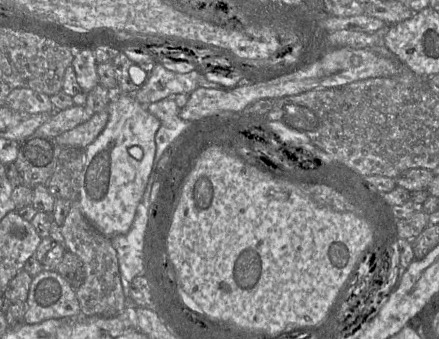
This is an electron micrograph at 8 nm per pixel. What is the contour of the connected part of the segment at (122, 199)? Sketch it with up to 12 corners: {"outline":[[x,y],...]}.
{"outline":[[114,92],[84,150],[78,205],[113,238],[132,226],[160,121]]}

